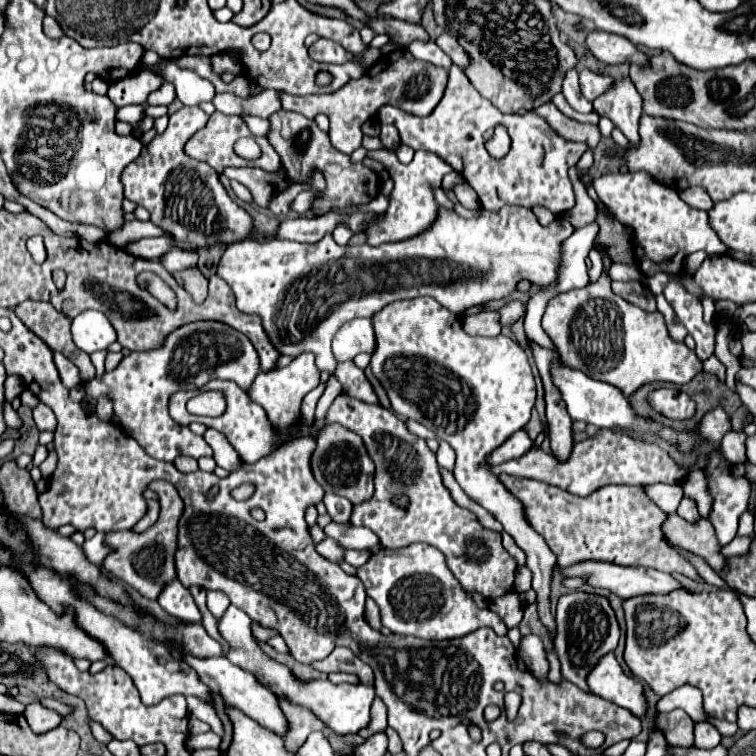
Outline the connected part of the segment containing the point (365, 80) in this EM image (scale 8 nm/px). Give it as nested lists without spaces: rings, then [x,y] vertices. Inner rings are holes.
[[[394,50],[380,56],[372,68],[364,72],[362,78],[348,82],[334,94],[314,94],[314,96],[294,96],[288,92],[278,92],[282,108],[298,112],[306,118],[316,114],[326,114],[330,118],[330,140],[332,146],[344,154],[352,154],[362,142],[362,124],[374,116],[376,108],[392,104],[414,116],[428,116],[440,102],[448,80],[448,70],[414,58],[408,50]]]

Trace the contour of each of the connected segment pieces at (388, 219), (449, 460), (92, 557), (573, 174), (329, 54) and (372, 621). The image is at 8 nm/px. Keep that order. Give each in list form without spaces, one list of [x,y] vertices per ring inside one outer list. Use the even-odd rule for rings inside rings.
[[[380,148],[380,150],[370,150],[368,158],[374,158],[376,162],[380,162],[388,172],[390,178],[394,178],[396,186],[388,198],[388,208],[386,212],[378,214],[378,220],[374,220],[374,224],[370,224],[370,228],[366,228],[366,244],[370,246],[380,246],[386,242],[398,242],[398,240],[408,240],[410,236],[418,236],[420,232],[424,232],[426,228],[430,228],[430,224],[438,218],[438,202],[434,200],[434,188],[440,186],[442,176],[452,172],[452,168],[438,158],[432,152],[426,150],[418,150],[414,154],[414,160],[410,164],[400,164],[396,158],[396,150],[388,150],[388,148]]]
[[[440,442],[440,448],[438,448],[438,464],[444,470],[454,470],[452,468],[454,466],[454,450],[446,442]]]
[[[96,532],[94,538],[84,540],[84,544],[82,544],[82,550],[84,550],[84,554],[88,556],[88,560],[92,564],[100,564],[104,560],[104,556],[106,556],[106,548],[104,548],[104,540],[102,538],[104,538],[104,534]]]
[[[576,166],[569,169],[568,175],[573,184],[576,206],[566,214],[566,218],[574,228],[580,228],[590,224],[596,218],[596,206],[594,206],[594,200],[586,194],[586,186],[580,182]]]
[[[320,38],[318,42],[314,42],[310,48],[310,58],[316,62],[326,62],[326,64],[342,64],[348,60],[348,52],[334,40],[326,40]]]
[[[368,598],[366,600],[366,610],[364,610],[364,616],[366,616],[366,620],[368,620],[368,624],[370,626],[374,626],[374,630],[380,630],[380,612],[378,612],[378,606]]]

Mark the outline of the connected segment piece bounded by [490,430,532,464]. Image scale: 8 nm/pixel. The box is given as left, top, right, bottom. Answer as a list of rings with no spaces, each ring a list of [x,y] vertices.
[[[518,430],[500,448],[496,448],[490,454],[490,464],[504,464],[506,460],[514,460],[518,456],[524,456],[524,452],[528,452],[530,448],[532,448],[532,440],[526,434],[526,430]]]

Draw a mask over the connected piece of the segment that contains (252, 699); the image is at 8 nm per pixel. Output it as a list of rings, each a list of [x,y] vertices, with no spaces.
[[[180,656],[182,660],[186,660],[196,672],[198,676],[202,678],[202,682],[214,692],[214,694],[220,694],[224,698],[224,702],[232,708],[238,708],[240,712],[244,712],[246,716],[250,716],[254,722],[258,722],[260,726],[272,730],[272,732],[278,732],[278,736],[286,738],[288,732],[290,732],[290,722],[286,720],[282,708],[280,708],[280,702],[278,698],[266,690],[264,686],[260,686],[254,676],[238,666],[234,666],[230,660],[226,660],[224,656],[220,658],[206,658],[206,660],[198,660],[194,656]]]

